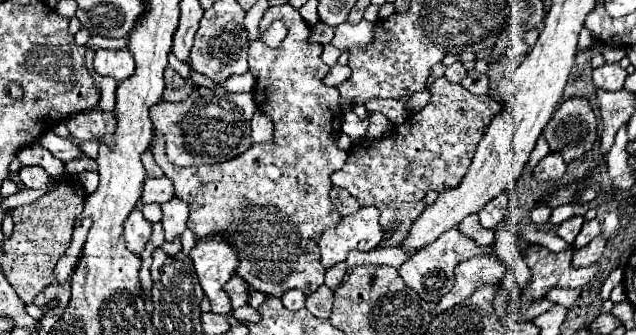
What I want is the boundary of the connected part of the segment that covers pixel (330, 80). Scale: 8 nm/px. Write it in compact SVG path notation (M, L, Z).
M335 65L335 67L331 67L331 71L325 75L323 83L325 83L327 87L337 87L339 83L347 81L349 77L351 77L351 69L349 69L349 67L343 67L343 65Z

